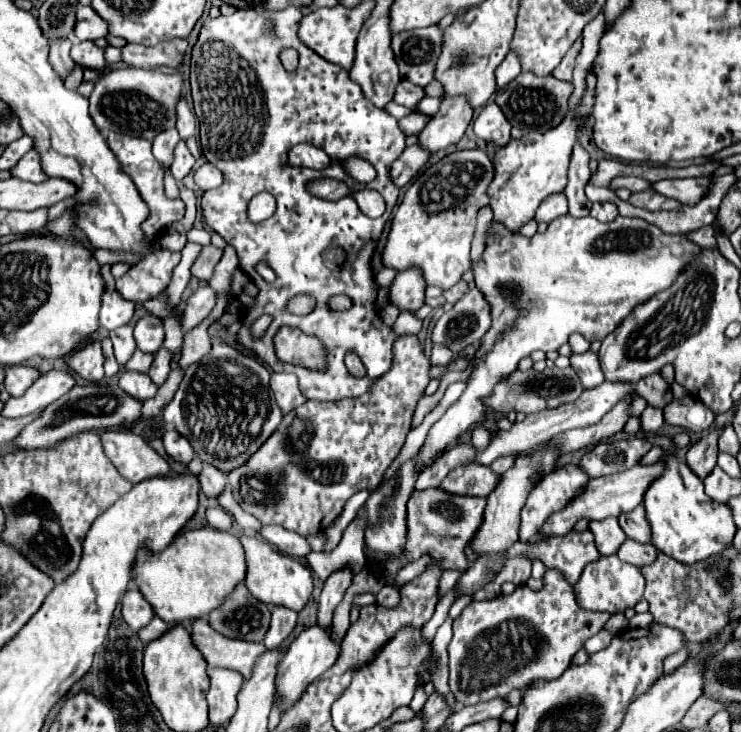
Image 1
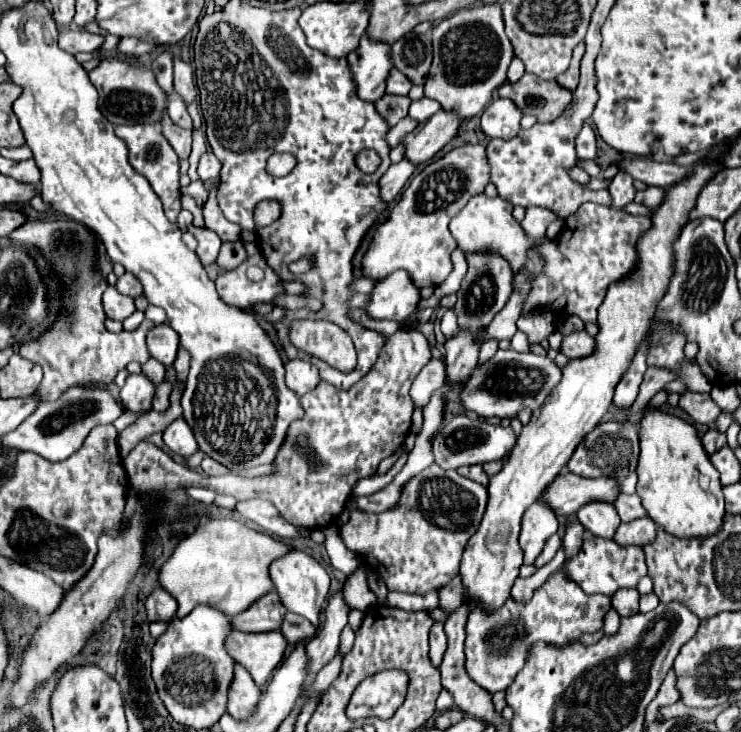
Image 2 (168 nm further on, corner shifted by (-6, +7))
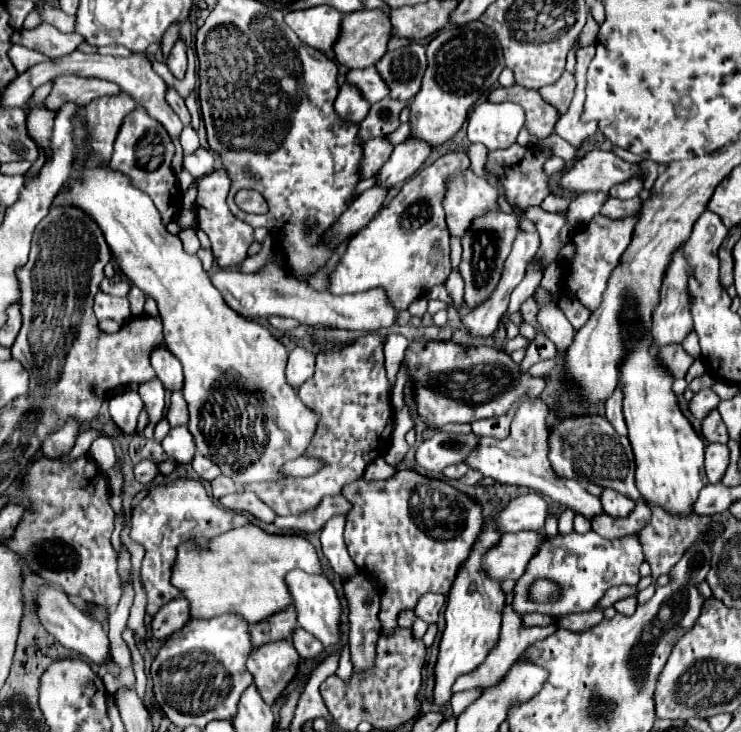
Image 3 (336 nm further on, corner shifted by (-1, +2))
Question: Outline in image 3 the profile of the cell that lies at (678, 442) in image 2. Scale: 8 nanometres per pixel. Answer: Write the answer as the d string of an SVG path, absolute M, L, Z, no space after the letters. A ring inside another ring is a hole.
M646 333L632 341L630 353L620 367L624 417L636 461L636 487L640 499L648 501L650 507L660 505L666 513L686 517L688 513L694 513L692 503L696 503L700 489L708 485L704 473L704 441L678 407L678 399L670 389L674 383L672 375L656 361L658 359L652 353L652 337Z

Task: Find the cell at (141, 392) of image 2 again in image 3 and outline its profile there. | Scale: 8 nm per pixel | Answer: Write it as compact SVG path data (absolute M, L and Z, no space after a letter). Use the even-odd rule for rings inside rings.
M132 389L110 397L110 415L124 433L134 433L142 407L144 405L140 401L140 395Z

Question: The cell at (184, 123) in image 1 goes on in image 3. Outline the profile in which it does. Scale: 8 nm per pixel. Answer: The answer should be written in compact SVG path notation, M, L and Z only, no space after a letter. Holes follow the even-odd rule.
M180 39L176 41L176 45L172 47L172 51L168 55L166 65L176 79L184 79L184 75L186 75L186 45L184 45L184 41L180 41Z

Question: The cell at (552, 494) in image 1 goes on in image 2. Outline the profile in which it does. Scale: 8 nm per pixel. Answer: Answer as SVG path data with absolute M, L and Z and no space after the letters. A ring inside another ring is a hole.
M537 500L531 504L529 510L523 514L521 522L521 534L519 534L519 546L525 554L523 564L533 564L535 558L541 554L545 542L549 536L557 532L557 518L555 514Z

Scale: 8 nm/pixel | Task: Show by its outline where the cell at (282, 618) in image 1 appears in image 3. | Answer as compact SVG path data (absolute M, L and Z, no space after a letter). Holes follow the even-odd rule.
M300 627L296 631L292 631L290 641L294 643L294 647L296 647L296 651L300 653L302 659L320 657L322 651L324 651L324 645L320 645L320 641L316 641L316 637L312 637L308 631L304 631Z

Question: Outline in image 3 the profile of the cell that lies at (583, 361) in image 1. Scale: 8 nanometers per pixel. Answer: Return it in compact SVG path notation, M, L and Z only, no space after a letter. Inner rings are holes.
M536 289L538 301L540 301L540 313L538 313L538 321L542 325L542 331L546 333L546 337L556 345L558 353L564 353L570 345L572 345L572 337L574 337L574 327L568 323L568 319L560 313L560 309L548 301L548 295L544 289Z

